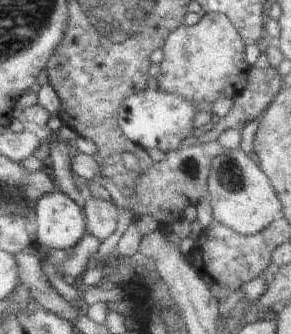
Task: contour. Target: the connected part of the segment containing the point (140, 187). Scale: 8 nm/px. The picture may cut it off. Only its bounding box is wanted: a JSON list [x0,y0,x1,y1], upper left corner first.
[97,143,229,228]

